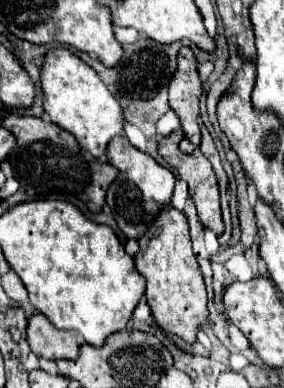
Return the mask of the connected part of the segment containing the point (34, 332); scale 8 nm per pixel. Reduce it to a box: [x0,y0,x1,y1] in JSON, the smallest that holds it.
[27,313,79,361]

